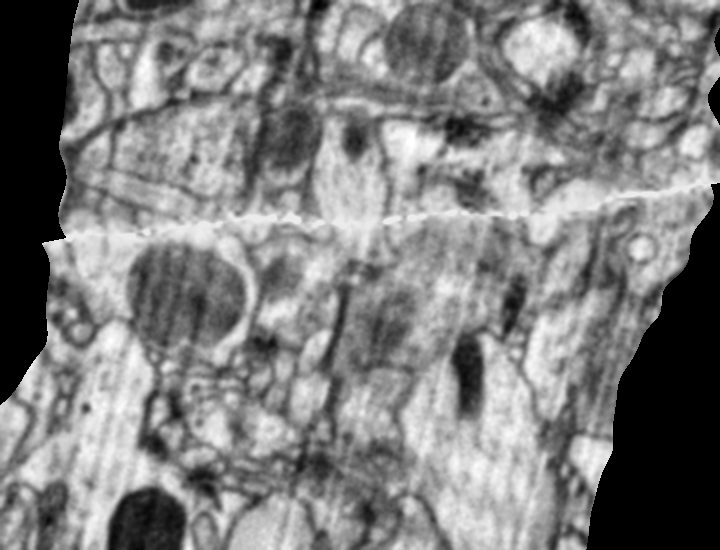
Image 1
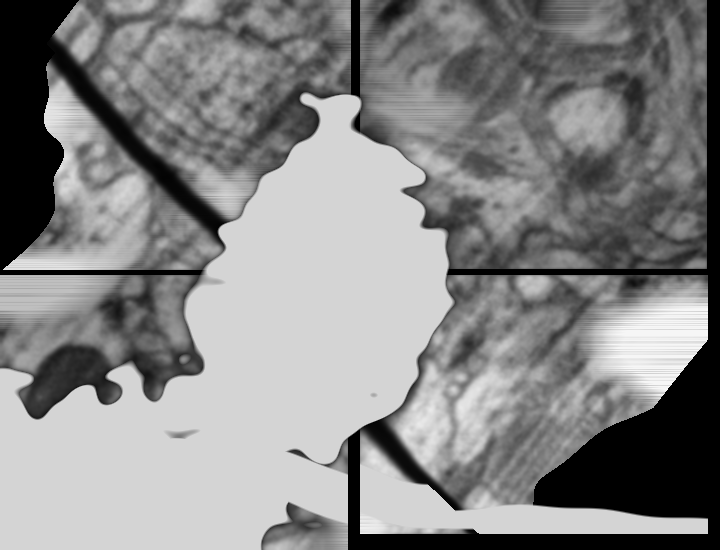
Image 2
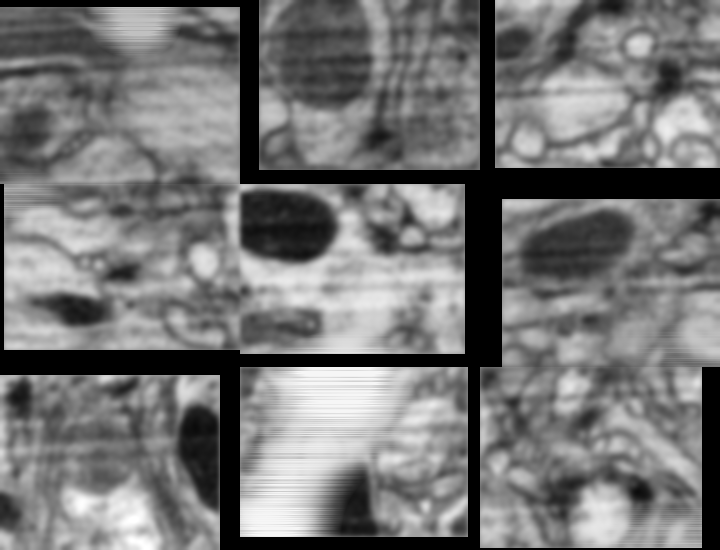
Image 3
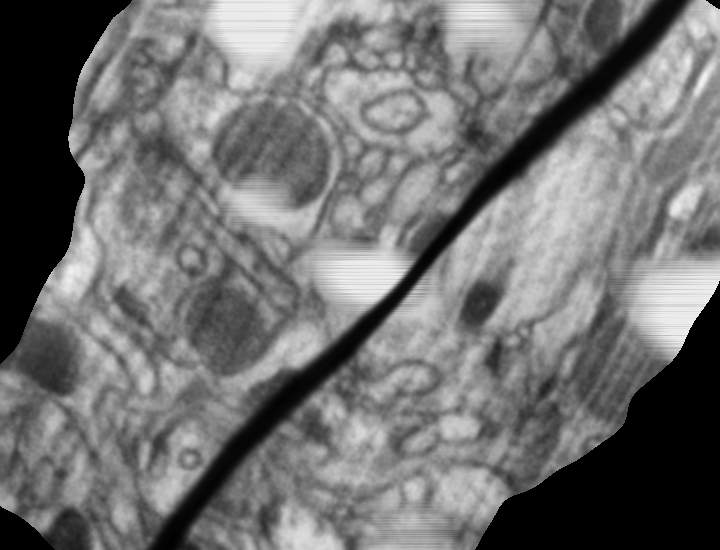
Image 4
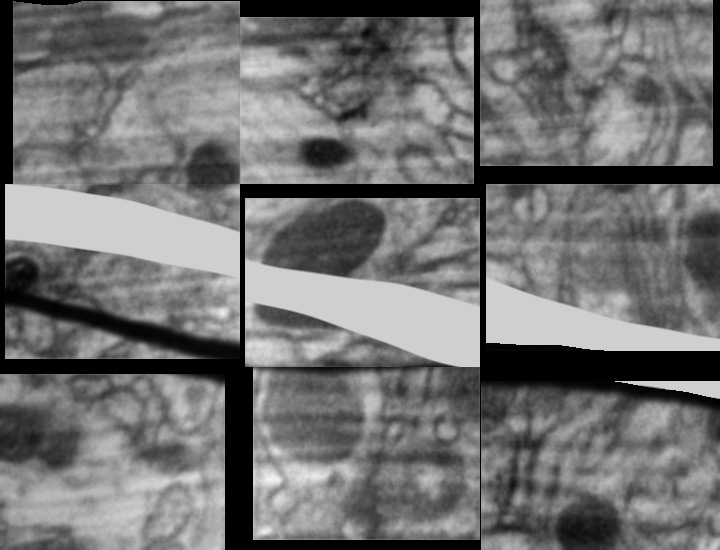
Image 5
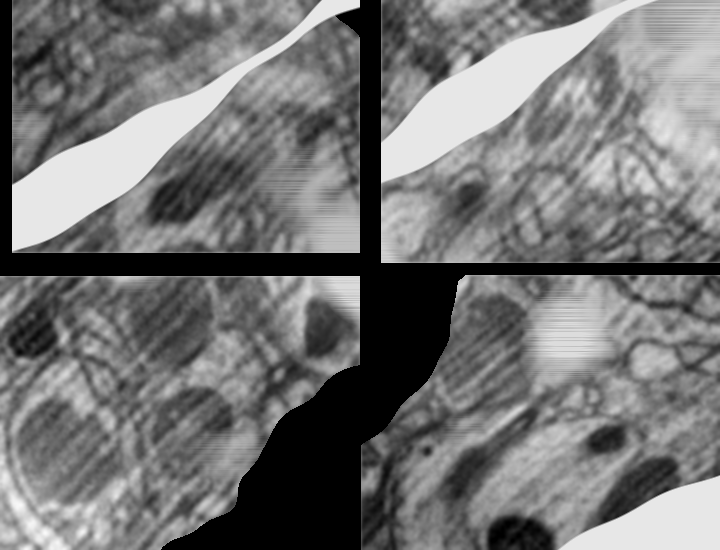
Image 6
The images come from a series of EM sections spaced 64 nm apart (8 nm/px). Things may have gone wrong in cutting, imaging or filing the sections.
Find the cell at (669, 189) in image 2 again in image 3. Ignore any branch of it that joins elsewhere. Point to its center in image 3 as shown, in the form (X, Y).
(671, 458)

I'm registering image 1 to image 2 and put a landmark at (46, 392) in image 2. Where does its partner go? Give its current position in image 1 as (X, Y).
(125, 544)

